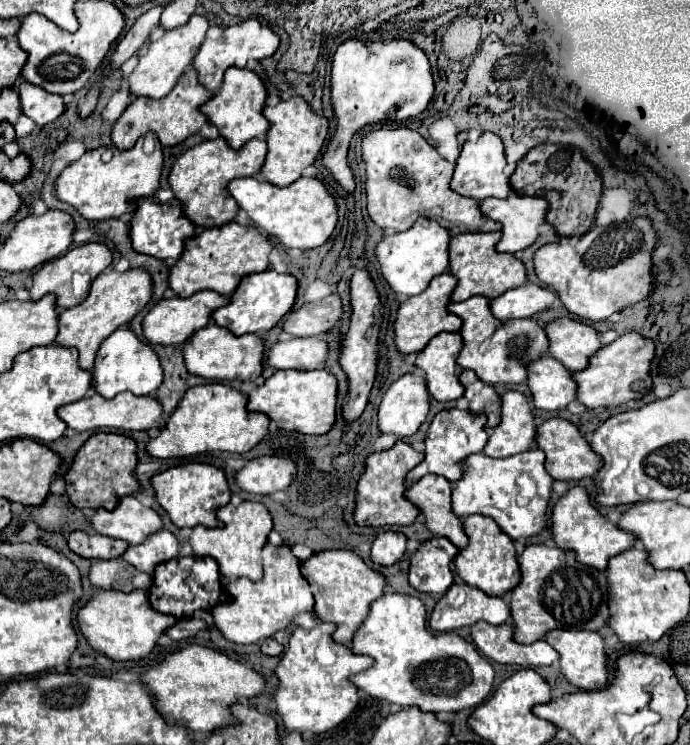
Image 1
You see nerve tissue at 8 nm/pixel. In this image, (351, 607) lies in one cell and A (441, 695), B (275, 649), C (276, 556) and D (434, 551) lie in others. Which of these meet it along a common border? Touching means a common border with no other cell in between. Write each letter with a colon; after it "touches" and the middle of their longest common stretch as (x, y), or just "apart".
A: touches (365, 617)
B: apart
C: touches (307, 584)
D: apart

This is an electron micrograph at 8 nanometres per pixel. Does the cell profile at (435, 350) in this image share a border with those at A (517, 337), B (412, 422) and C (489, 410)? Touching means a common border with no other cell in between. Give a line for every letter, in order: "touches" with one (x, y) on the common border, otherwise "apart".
A: touches (459, 351)
B: touches (425, 383)
C: touches (461, 383)

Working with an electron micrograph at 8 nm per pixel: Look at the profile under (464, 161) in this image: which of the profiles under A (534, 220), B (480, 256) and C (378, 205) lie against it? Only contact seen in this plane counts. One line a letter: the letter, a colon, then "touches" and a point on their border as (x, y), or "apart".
A: touches (496, 197)
B: apart
C: touches (459, 193)

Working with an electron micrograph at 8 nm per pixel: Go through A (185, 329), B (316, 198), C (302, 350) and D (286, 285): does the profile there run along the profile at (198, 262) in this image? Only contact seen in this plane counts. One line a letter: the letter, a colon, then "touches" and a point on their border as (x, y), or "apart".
A: touches (203, 289)
B: touches (262, 233)
C: apart
D: touches (244, 276)

